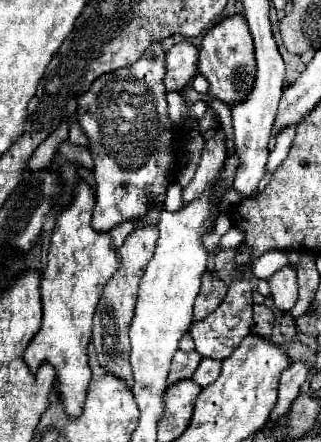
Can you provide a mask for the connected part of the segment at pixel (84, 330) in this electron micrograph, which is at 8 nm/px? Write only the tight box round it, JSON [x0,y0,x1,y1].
[24,183,120,417]

